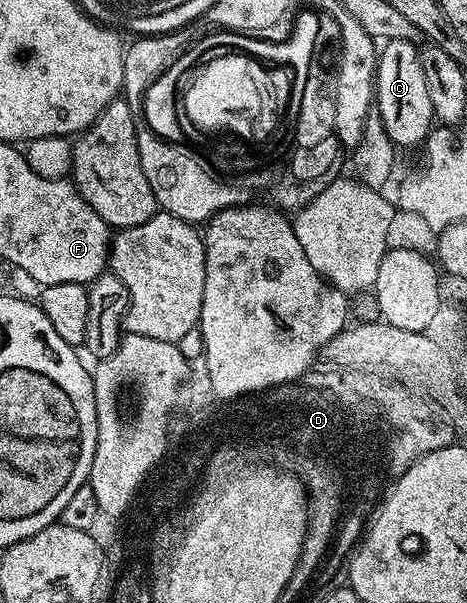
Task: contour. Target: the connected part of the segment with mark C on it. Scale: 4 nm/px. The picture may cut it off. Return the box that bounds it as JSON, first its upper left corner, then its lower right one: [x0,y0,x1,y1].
[374,39,435,147]

